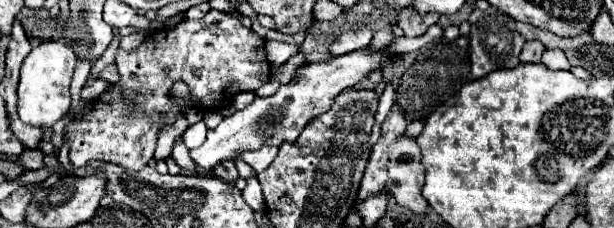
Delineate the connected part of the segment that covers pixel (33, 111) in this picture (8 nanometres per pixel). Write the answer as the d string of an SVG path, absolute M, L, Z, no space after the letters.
M48 41L32 47L20 67L18 115L24 123L50 129L70 109L70 81L76 65L74 51L64 41Z

